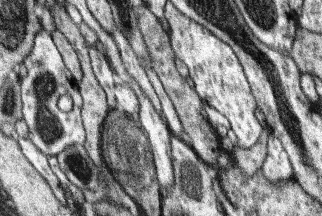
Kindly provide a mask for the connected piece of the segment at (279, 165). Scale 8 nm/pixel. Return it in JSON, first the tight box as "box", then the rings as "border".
{"box":[261,132,295,184],"border":[[[272,132],[268,134],[266,158],[261,170],[272,184],[295,180],[295,169],[290,161],[290,154],[279,137],[274,136]]]}

